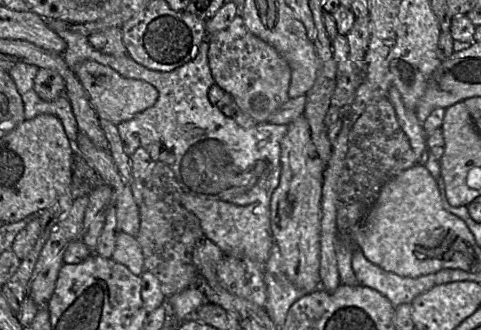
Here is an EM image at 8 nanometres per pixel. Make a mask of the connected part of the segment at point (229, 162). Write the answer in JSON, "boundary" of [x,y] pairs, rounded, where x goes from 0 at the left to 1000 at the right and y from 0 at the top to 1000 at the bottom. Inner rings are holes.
{"boundary":[[[96,58],[98,73],[135,127],[137,152],[129,173],[150,215],[156,200],[177,182],[200,185],[243,215],[254,233],[301,245],[318,258],[328,276],[322,315],[285,342],[272,361],[243,379],[262,470],[272,473],[287,448],[301,448],[320,430],[335,430],[362,470],[356,509],[364,542],[378,579],[420,603],[459,606],[491,621],[545,615],[559,636],[561,603],[578,567],[584,530],[584,424],[597,403],[601,379],[578,379],[559,370],[532,373],[522,388],[497,382],[482,358],[468,352],[432,297],[437,267],[447,255],[432,188],[432,127],[420,127],[407,170],[391,191],[360,215],[337,218],[312,212],[268,167],[237,173],[200,152],[183,124],[183,109],[152,97],[141,85],[146,67],[123,58]]]}

